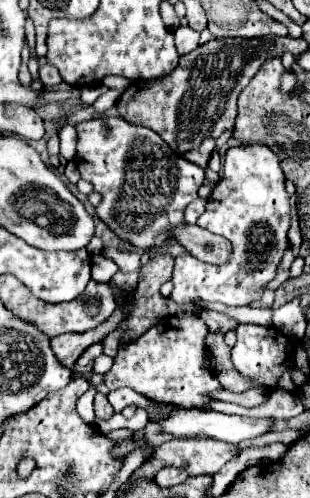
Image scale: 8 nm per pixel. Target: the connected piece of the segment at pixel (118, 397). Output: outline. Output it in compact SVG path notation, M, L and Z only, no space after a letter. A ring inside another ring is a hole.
M122 388L122 390L108 392L108 402L112 404L112 408L114 408L116 412L122 412L126 406L132 406L132 404L138 406L138 408L142 408L142 404L148 402L148 398L136 394L136 392L130 390L130 388Z

